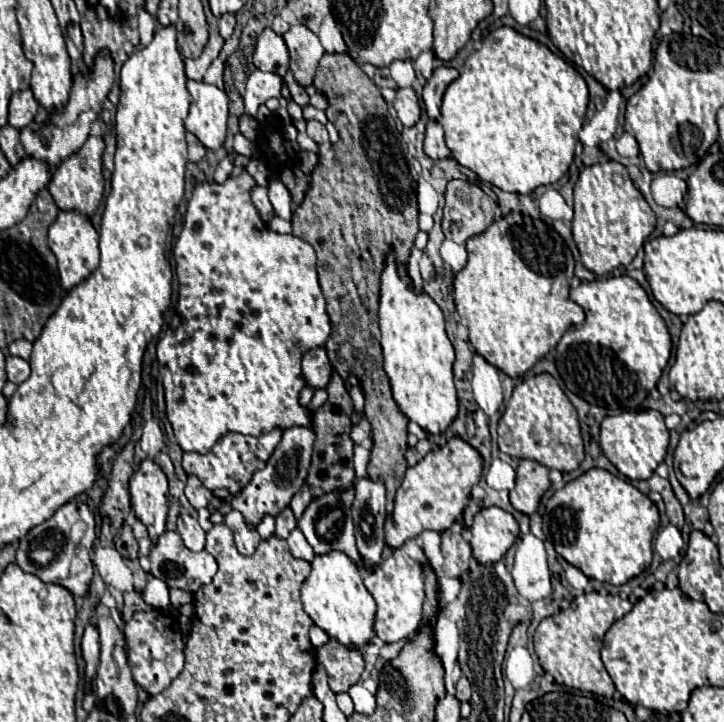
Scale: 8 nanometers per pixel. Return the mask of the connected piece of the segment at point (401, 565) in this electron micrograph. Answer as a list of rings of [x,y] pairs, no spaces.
[[[396,549],[382,561],[380,569],[364,575],[364,585],[376,601],[374,631],[384,643],[394,643],[412,635],[422,619],[424,605],[424,573],[418,561],[410,559],[402,549]]]

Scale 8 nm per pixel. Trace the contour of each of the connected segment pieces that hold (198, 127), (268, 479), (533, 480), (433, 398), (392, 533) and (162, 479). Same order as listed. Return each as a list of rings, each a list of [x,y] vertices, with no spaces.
[[[188,79],[186,89],[192,97],[190,113],[184,121],[186,129],[194,133],[206,149],[222,147],[226,139],[228,95],[216,85],[192,79]]]
[[[308,423],[304,427],[292,425],[292,427],[284,429],[282,441],[272,451],[270,459],[266,461],[266,467],[256,471],[252,481],[248,483],[248,487],[244,487],[242,493],[232,499],[230,505],[244,515],[244,519],[250,527],[256,527],[266,513],[278,515],[290,503],[294,491],[298,491],[298,487],[302,487],[302,483],[306,481],[306,475],[308,475],[308,467],[310,467],[314,437],[316,435],[314,435],[312,423]]]
[[[520,459],[516,467],[516,485],[510,491],[510,501],[514,509],[532,515],[546,489],[550,487],[548,469],[532,459]]]
[[[388,249],[386,267],[380,277],[380,345],[386,359],[386,373],[392,381],[394,399],[400,411],[428,433],[442,433],[458,415],[458,399],[452,375],[454,347],[444,329],[444,315],[434,299],[416,287],[408,273],[400,273],[394,249]]]
[[[454,435],[452,439],[448,439],[448,445],[436,447],[414,467],[408,467],[394,499],[394,513],[386,519],[386,543],[392,547],[400,547],[406,539],[420,535],[424,529],[432,529],[438,533],[450,529],[462,515],[470,497],[470,489],[482,477],[482,469],[482,455],[460,435]]]
[[[144,459],[130,479],[130,499],[136,517],[146,525],[152,541],[166,529],[166,493],[168,483],[164,471],[154,461]]]

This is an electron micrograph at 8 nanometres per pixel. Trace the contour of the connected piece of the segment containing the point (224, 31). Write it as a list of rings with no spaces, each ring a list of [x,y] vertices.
[[[224,13],[224,15],[220,17],[220,35],[222,35],[224,39],[228,39],[228,37],[232,35],[232,31],[234,31],[234,25],[236,25],[234,15],[232,15],[232,13]]]

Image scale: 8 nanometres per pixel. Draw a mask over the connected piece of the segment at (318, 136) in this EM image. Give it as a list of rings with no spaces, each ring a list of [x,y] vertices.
[[[308,121],[308,137],[314,139],[318,145],[328,143],[328,131],[326,131],[326,127],[324,127],[322,123],[318,123],[318,121]]]

